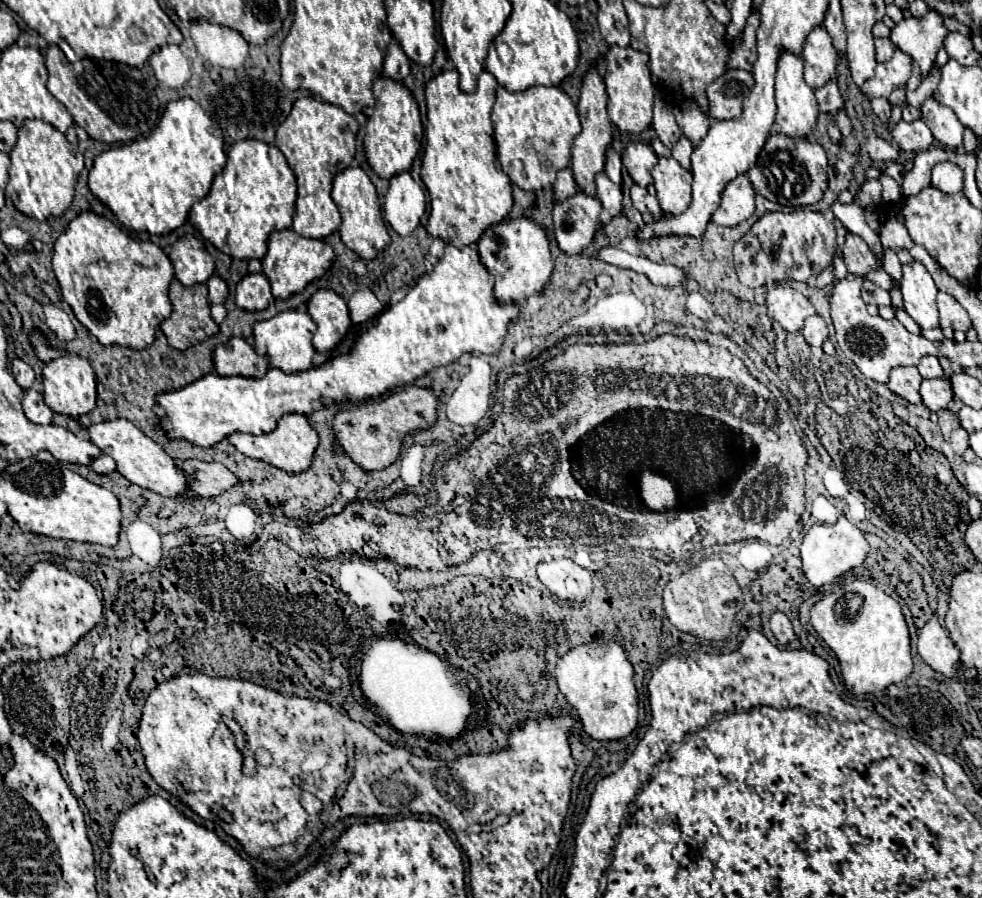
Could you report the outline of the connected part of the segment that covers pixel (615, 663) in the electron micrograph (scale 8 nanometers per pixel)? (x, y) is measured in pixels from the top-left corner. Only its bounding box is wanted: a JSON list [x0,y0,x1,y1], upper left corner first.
[556,642,638,742]

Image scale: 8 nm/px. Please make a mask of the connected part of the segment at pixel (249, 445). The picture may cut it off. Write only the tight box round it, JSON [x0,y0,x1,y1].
[228,414,318,474]

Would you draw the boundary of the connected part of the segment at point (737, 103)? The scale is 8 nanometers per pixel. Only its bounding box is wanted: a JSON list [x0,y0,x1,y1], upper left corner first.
[708,70,752,120]

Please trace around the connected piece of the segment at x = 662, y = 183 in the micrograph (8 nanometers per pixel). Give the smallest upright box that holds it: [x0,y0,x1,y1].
[652,158,692,216]

